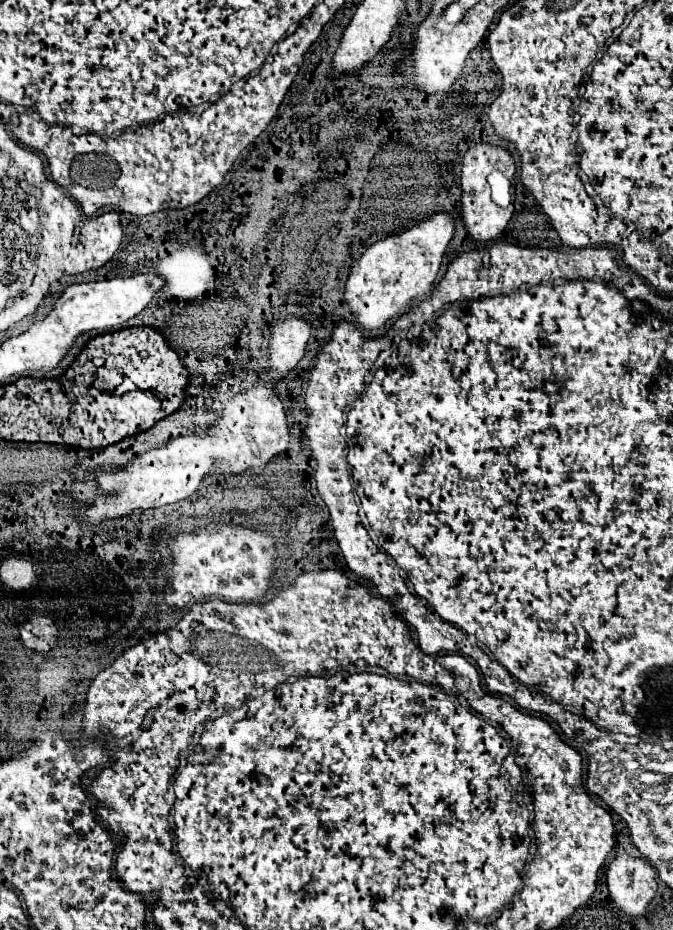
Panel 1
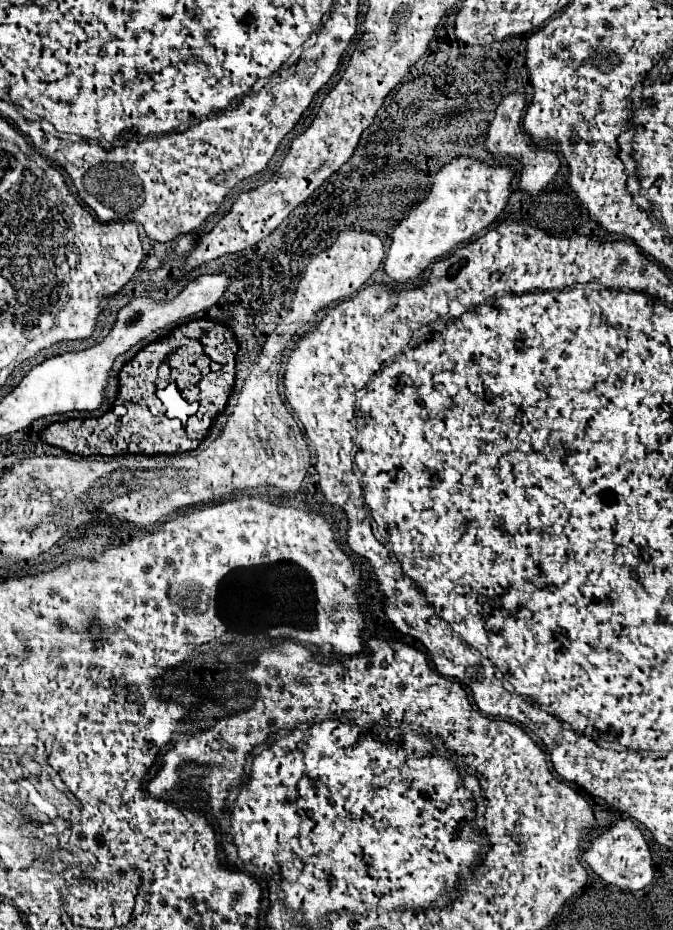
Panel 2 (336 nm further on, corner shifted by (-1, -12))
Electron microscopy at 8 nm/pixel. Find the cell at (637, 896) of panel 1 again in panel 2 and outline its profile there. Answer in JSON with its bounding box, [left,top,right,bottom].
[582,818,654,890]

